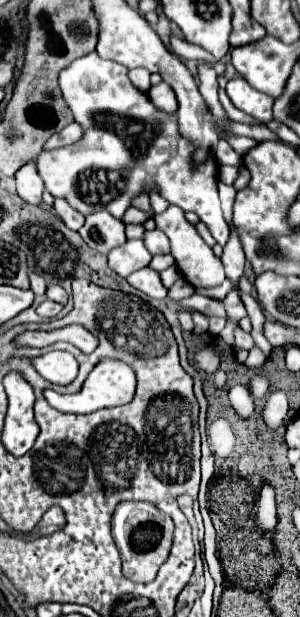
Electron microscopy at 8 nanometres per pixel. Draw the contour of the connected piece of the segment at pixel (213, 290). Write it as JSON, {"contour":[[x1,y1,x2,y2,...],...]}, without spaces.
{"contour":[[225,279,225,283,221,283,221,285,217,285,217,287,195,289,195,293,199,293,199,295,207,295,207,297,211,297,211,299,223,299,231,289,233,289,233,283,231,283,229,279]]}

